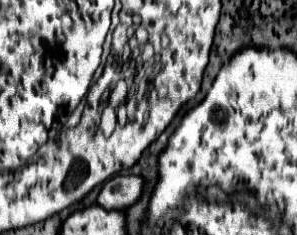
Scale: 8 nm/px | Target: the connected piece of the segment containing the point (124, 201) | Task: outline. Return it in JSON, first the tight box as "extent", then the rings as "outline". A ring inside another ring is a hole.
{"extent":[97,176,141,210],"outline":[[[115,176],[103,184],[97,196],[97,204],[105,210],[123,210],[137,202],[141,186],[141,176]]]}

